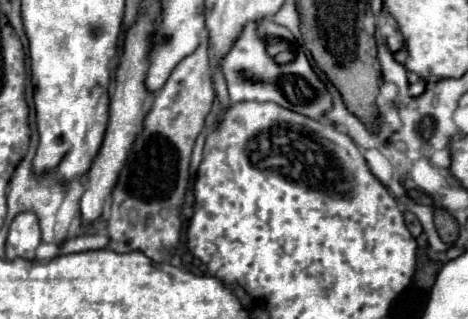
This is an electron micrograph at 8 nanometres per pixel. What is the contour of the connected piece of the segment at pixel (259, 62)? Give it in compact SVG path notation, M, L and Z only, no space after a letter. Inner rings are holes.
M272 18L248 22L234 40L232 48L218 60L218 68L228 84L232 104L242 100L276 102L278 106L308 118L318 118L332 106L326 86L314 74L306 54L302 54L300 46L296 44L294 34L280 24L274 24ZM284 58L288 62L282 62Z

